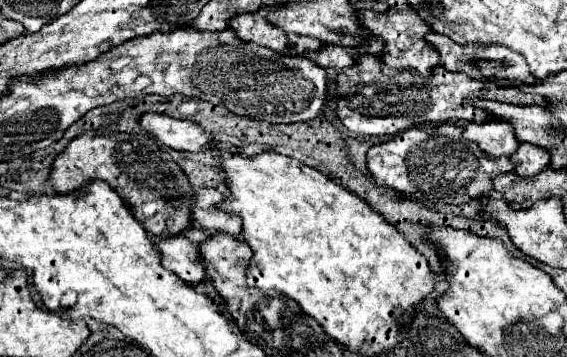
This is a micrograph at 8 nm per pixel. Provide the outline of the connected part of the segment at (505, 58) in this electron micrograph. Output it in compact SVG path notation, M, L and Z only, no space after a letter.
M476 46L476 57L481 60L498 61L507 70L507 80L532 84L537 79L529 72L526 60L521 54L503 46Z

